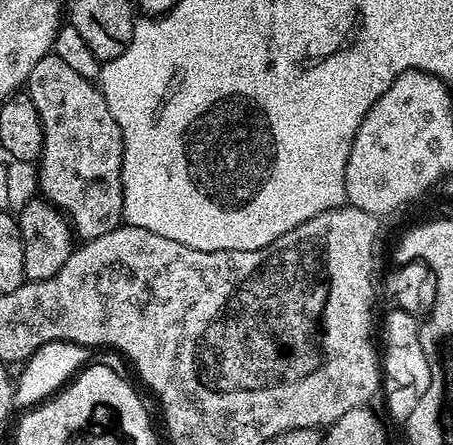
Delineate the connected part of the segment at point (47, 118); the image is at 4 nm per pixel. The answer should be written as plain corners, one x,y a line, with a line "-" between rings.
49,55
30,71
26,92
34,107
38,107
38,119
42,119
44,146
38,168
43,200
67,217
73,234
81,242
114,231
122,224
124,216
124,144
122,131
118,123
114,123
114,115
110,115
99,84
82,79
65,61

